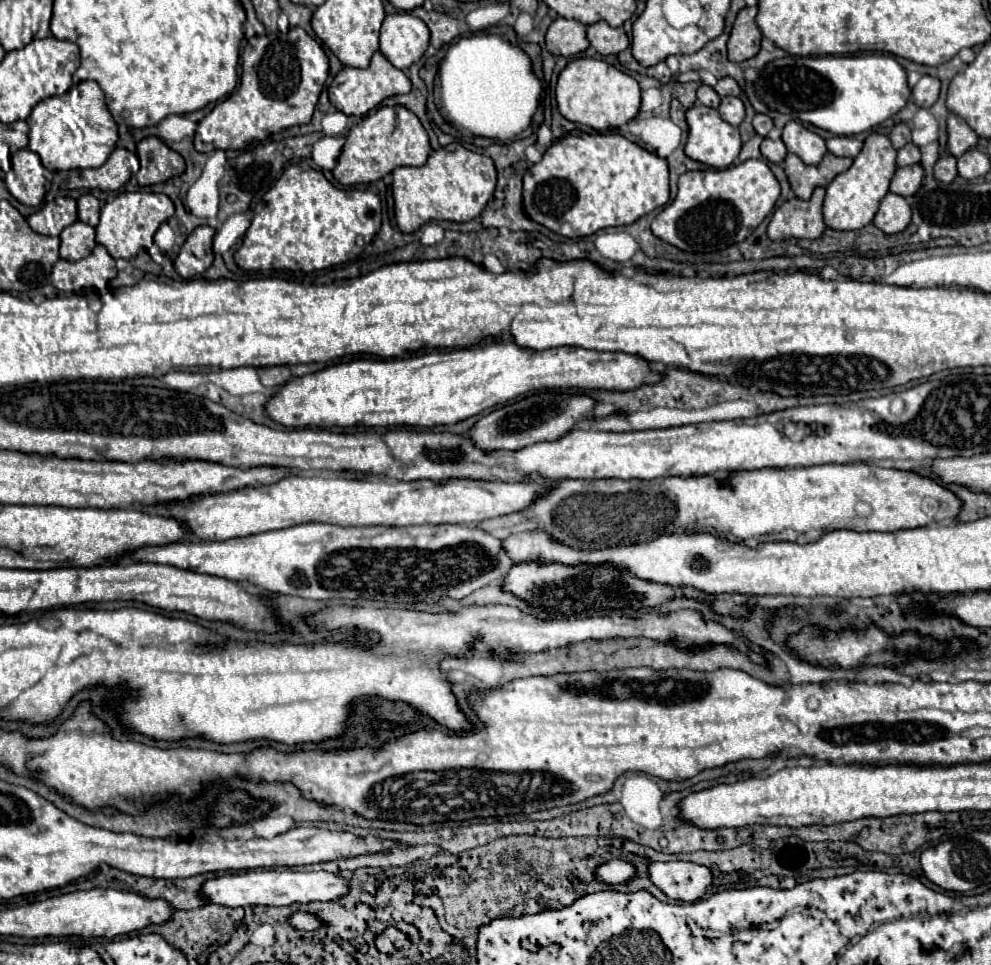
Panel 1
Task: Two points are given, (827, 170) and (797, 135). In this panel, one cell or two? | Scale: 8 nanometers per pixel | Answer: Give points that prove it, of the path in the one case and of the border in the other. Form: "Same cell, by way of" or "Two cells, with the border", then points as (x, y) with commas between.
Two cells, with the border (789, 152), (795, 153), (806, 165), (819, 165), (827, 152)

